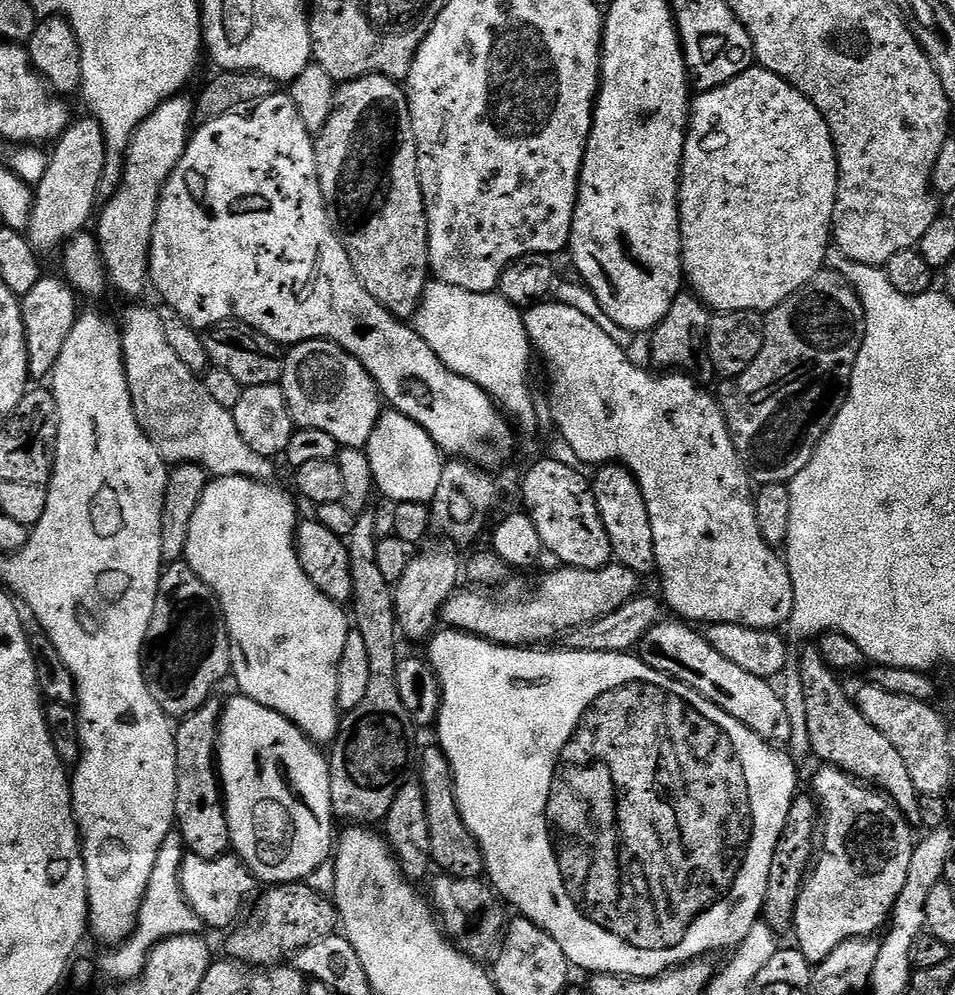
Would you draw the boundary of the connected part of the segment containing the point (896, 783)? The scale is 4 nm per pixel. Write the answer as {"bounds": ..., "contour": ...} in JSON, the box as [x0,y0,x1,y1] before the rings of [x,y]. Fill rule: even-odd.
{"bounds":[800,646,920,826],"contour":[[[812,646],[800,656],[800,684],[804,687],[804,728],[808,731],[808,744],[814,755],[825,765],[841,768],[848,776],[855,776],[857,780],[879,790],[894,802],[894,806],[908,819],[908,823],[916,826],[920,824],[920,792],[910,779],[910,770],[906,770],[906,762],[902,762],[898,750],[885,738],[874,730],[870,722],[862,714],[855,699],[840,685],[841,677],[832,671],[831,666],[822,658],[819,647]]]}

